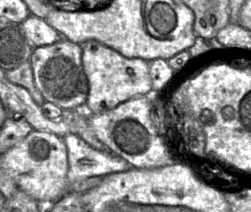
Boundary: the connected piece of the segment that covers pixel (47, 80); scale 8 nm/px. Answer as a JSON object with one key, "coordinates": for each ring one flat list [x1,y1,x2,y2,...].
{"coordinates":[[62,38,60,41,33,49,30,57,34,83,45,101,64,111,84,110,88,96,88,80,82,65,82,46]]}

